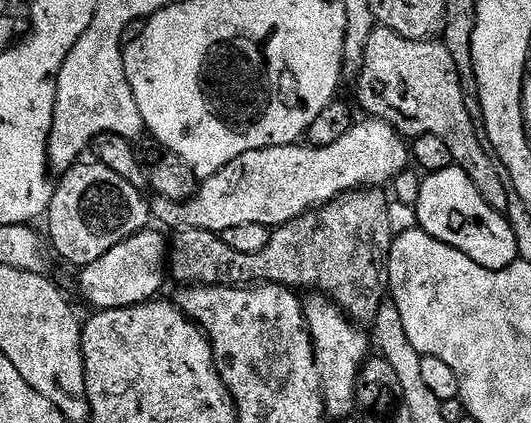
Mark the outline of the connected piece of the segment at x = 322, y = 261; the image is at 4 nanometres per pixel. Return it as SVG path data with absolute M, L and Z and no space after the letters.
M368 187L365 189L354 189L352 193L343 193L339 197L335 197L328 205L319 206L314 215L308 215L297 221L290 221L287 225L280 225L272 232L269 239L269 247L265 247L265 251L261 251L257 255L241 255L241 251L233 251L233 247L229 247L229 243L225 243L222 236L218 233L210 233L204 229L180 229L174 234L173 240L169 245L169 273L170 276L176 277L180 281L180 286L190 287L193 285L229 285L232 287L254 287L260 283L268 285L286 285L292 291L300 291L299 289L315 289L320 294L326 295L330 300L334 301L352 321L356 323L374 322L375 316L379 314L379 309L383 306L384 301L389 297L389 286L391 280L387 274L387 264L391 258L391 245L394 243L397 233L391 230L391 209L387 206L387 197L383 194L384 190L379 187Z

